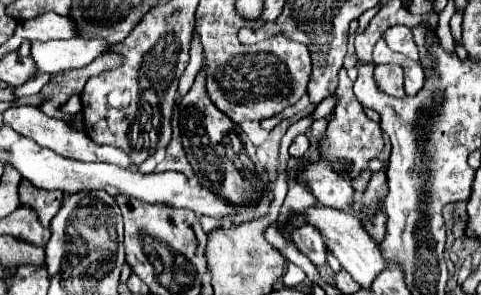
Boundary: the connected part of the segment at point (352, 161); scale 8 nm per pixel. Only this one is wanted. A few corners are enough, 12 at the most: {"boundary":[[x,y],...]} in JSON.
{"boundary":[[341,69],[319,153],[353,181],[383,151],[383,129]]}

